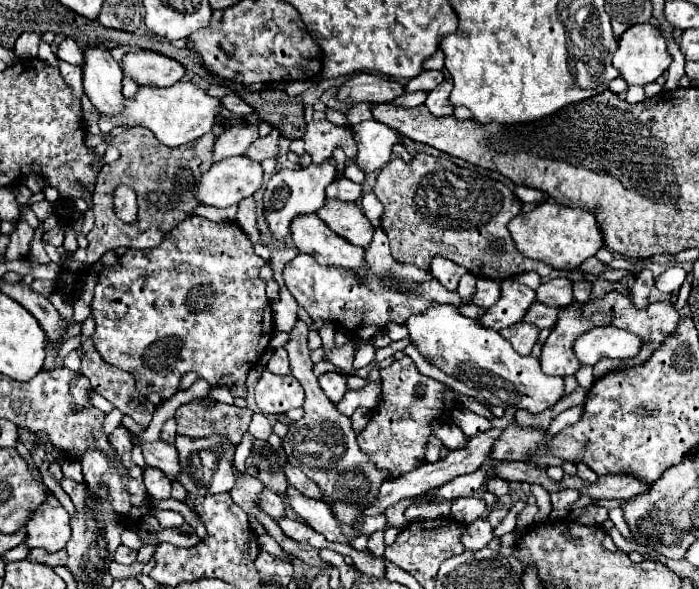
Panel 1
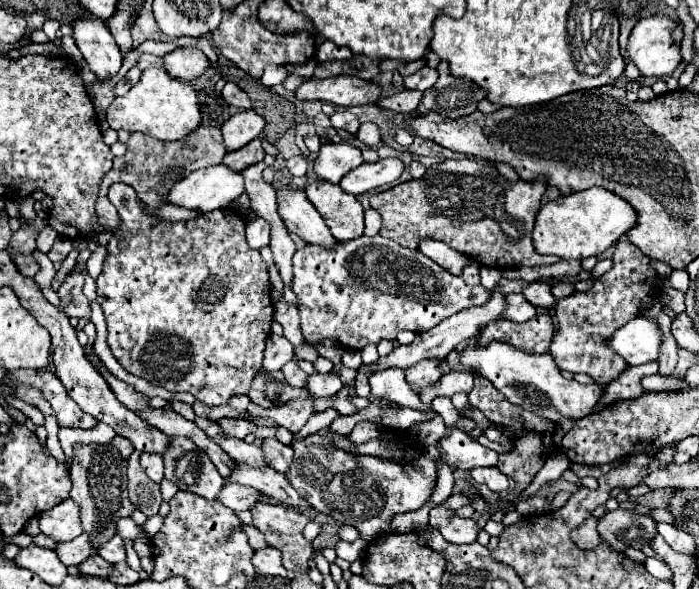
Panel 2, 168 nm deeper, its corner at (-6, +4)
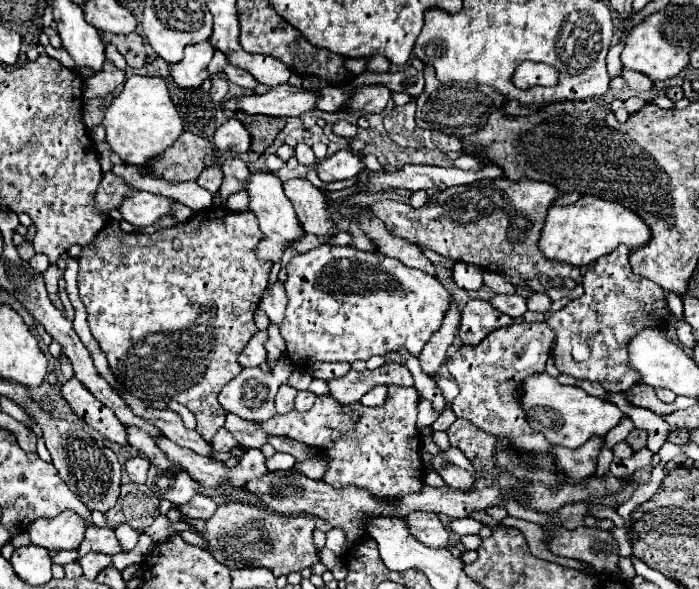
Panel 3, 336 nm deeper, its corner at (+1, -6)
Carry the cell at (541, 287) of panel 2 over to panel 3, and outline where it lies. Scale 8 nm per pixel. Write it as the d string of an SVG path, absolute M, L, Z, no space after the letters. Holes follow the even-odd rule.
M512 293L512 295L492 295L488 299L488 303L492 307L496 307L498 311L510 315L510 317L522 317L526 313L526 303L524 297Z

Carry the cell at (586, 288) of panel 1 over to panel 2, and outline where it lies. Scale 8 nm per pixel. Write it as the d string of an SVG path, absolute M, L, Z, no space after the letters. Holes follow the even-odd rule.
M561 281L561 283L555 283L553 285L553 293L557 299L563 299L563 297L569 297L575 293L575 285L569 283L569 281Z

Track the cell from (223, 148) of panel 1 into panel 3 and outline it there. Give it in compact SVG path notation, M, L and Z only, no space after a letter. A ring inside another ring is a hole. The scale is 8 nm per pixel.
M228 119L214 133L214 145L224 155L238 155L250 149L250 135L238 119Z

